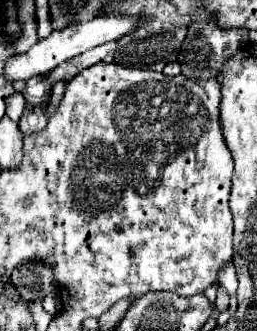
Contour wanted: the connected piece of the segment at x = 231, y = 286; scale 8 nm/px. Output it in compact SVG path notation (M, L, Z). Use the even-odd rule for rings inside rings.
M226 263L224 267L220 267L218 285L222 285L228 293L236 293L238 281L236 281L236 273L234 273L234 265L232 265L232 263Z

